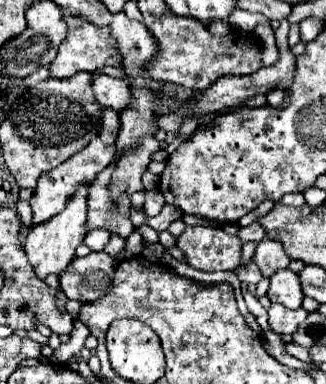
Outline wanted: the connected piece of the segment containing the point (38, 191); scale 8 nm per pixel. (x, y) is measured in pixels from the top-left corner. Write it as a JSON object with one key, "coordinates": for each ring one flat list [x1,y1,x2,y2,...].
{"coordinates":[[104,109,104,117,102,117,102,131,100,135,88,145,84,147,80,153,72,155,72,159,68,159,66,163,62,163,60,167,44,173,40,179,38,179,38,185,32,193,32,199,30,199,30,207,32,207,32,227,34,225,40,225,44,221,48,221,50,217,54,217,56,213,60,213,68,201,68,197,78,189,80,183,92,183,96,173,100,173,104,167,110,165,112,161,112,155,114,155,114,147,116,147,116,137,118,137,118,131,120,131,120,119,118,119,118,113,114,113,112,109]]}

